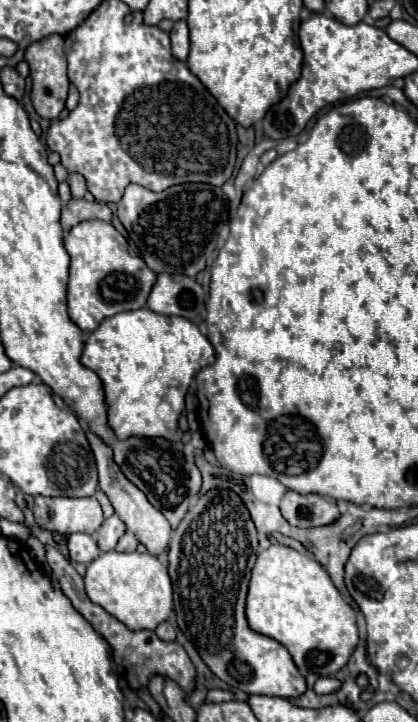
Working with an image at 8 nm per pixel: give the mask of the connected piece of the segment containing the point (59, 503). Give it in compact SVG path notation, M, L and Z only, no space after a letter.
M36 496L34 502L36 524L44 530L58 530L68 536L74 532L94 534L104 516L98 500L94 496L86 498L46 498Z

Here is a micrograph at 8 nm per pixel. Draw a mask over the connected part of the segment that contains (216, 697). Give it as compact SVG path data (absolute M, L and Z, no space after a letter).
M216 688L216 690L208 690L208 696L206 696L206 702L222 702L222 700L236 700L234 698L234 694L230 692L230 690L220 690L220 688Z

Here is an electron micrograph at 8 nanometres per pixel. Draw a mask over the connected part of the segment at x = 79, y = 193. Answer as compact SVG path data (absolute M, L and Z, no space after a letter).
M70 174L68 176L68 184L70 184L70 190L72 190L74 198L84 198L84 194L86 194L86 180L84 180L82 174Z

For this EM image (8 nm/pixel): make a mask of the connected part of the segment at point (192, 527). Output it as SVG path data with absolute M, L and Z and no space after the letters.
M212 488L202 494L172 532L168 550L178 626L192 640L206 666L232 690L266 696L300 696L306 690L306 682L290 652L278 640L254 632L244 614L256 554L256 526L242 498L230 488Z

